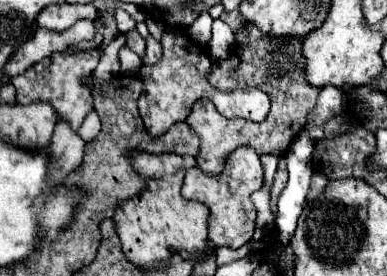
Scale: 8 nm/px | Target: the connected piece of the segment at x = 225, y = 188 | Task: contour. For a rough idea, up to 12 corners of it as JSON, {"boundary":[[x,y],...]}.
{"boundary":[[251,147],[217,177],[191,167],[183,197],[209,207],[209,239],[239,249],[255,233],[251,193],[263,183]]}

